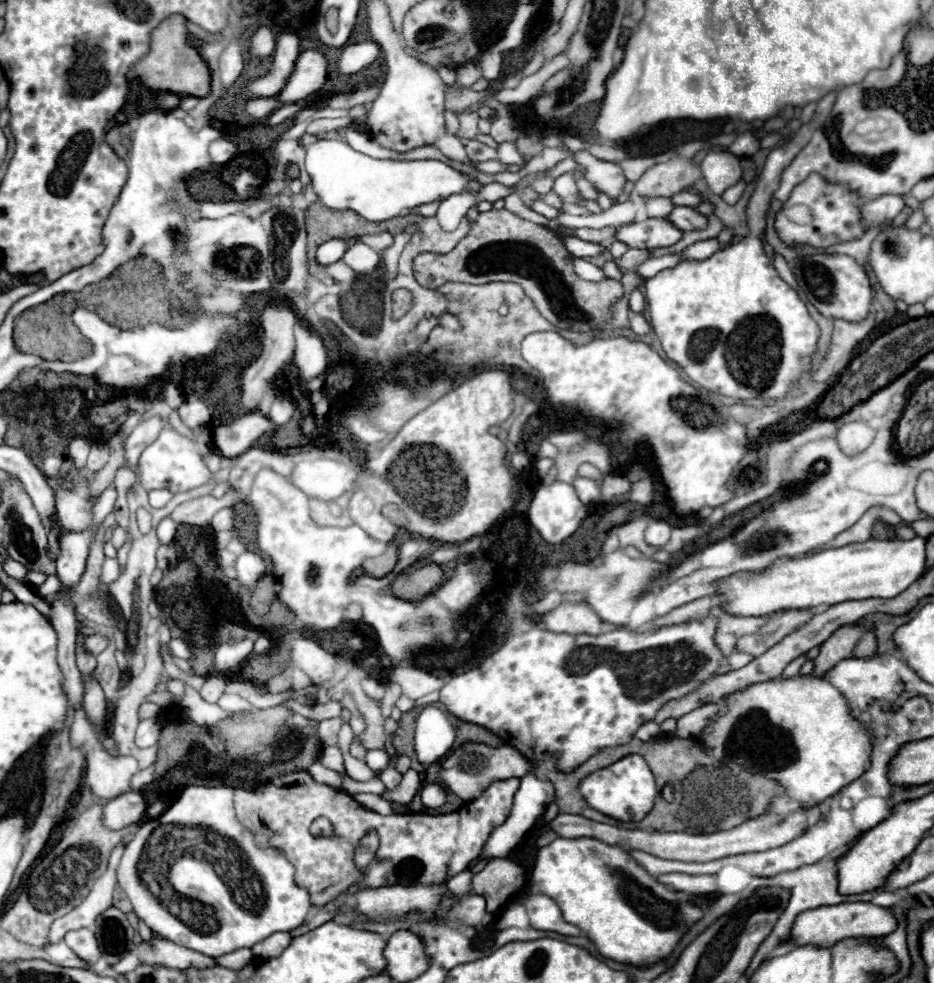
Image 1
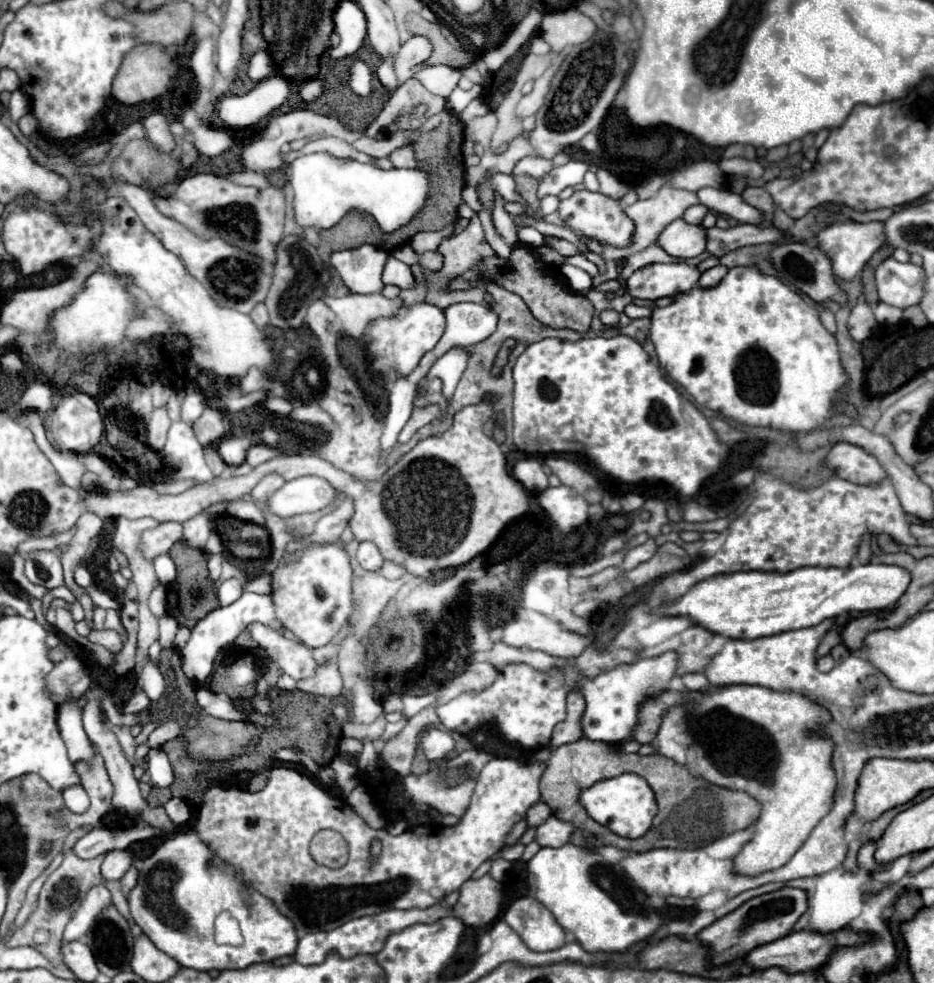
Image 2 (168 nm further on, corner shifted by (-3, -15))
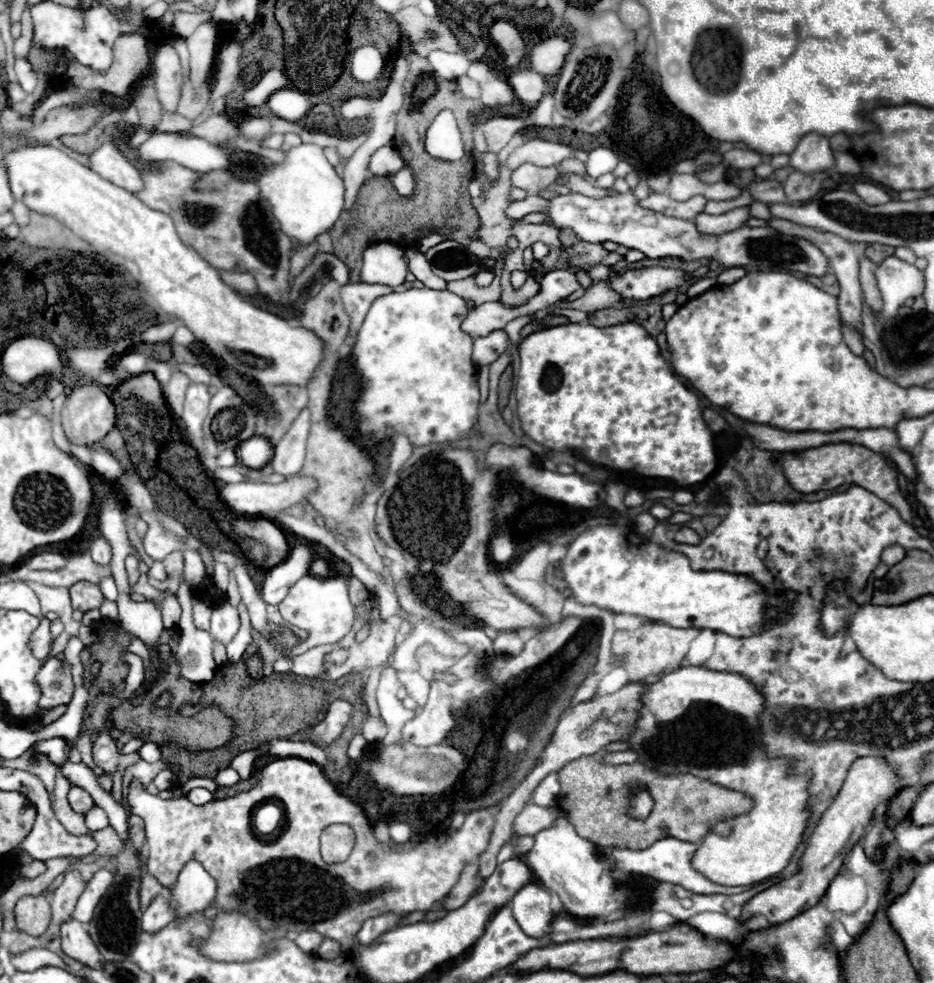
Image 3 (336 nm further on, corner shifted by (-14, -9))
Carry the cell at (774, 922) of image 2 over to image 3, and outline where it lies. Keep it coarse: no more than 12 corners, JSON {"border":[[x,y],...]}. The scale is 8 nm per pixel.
{"border":[[860,757],[822,815],[800,869],[742,913],[770,925],[812,909],[900,775]]}

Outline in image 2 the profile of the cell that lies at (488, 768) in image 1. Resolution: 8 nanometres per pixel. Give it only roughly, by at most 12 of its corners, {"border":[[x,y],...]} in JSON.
{"border":[[463,751],[401,777],[417,805],[461,817],[493,755]]}

